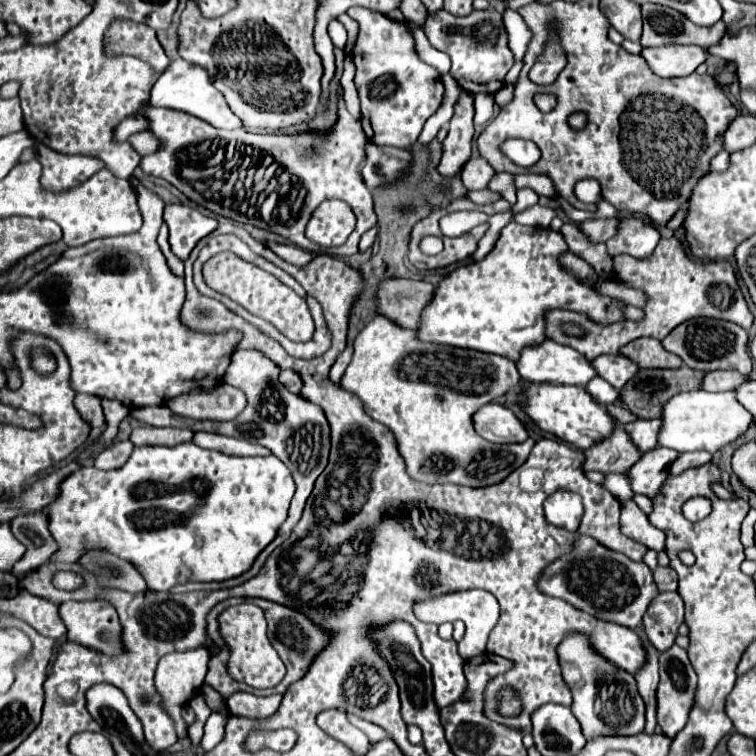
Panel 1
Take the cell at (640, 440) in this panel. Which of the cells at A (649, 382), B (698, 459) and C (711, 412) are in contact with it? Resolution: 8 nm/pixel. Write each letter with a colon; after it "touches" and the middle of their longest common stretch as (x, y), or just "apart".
A: touches (648, 418)
B: apart
C: touches (657, 431)

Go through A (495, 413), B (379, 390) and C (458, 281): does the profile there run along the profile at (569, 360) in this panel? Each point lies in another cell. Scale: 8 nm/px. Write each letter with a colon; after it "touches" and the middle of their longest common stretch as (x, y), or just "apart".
A: apart
B: touches (516, 369)
C: touches (526, 347)

